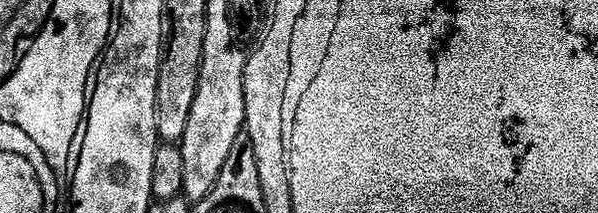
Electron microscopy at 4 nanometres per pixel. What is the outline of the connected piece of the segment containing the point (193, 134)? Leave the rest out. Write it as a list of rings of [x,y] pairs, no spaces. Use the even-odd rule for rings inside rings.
[[[205,37],[202,46],[201,75],[198,78],[196,101],[192,101],[192,113],[188,117],[188,129],[180,141],[182,147],[182,187],[193,197],[208,194],[223,178],[222,170],[231,162],[240,136],[252,125],[248,106],[253,101],[245,95],[237,95],[235,86],[218,87],[218,39]]]

